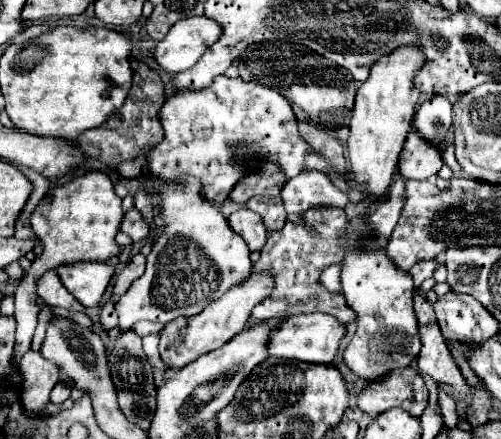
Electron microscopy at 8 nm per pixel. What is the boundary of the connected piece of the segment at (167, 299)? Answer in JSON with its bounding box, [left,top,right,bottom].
[115,178,251,332]

